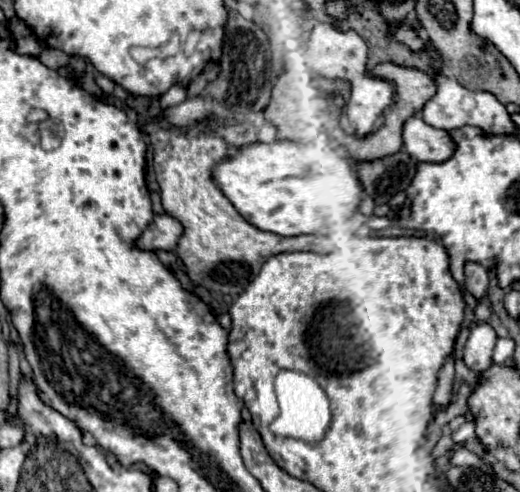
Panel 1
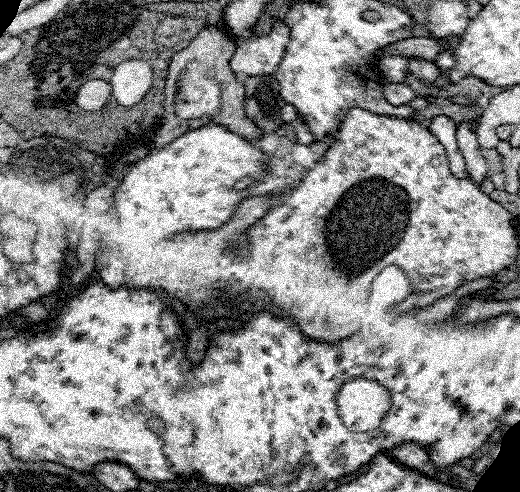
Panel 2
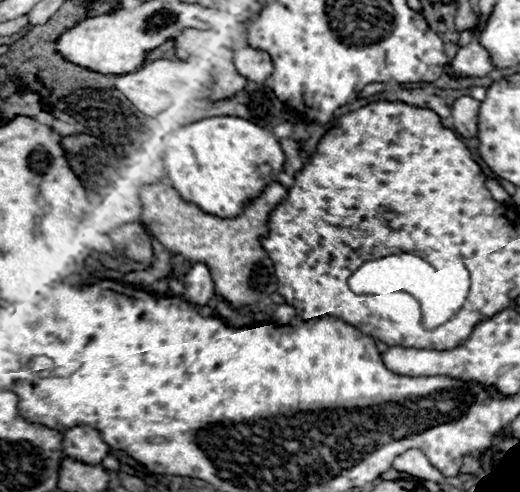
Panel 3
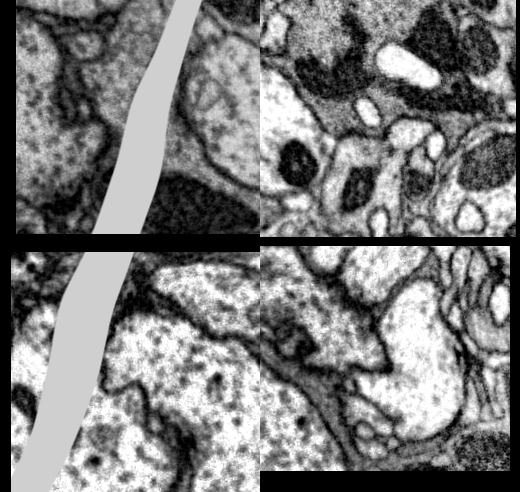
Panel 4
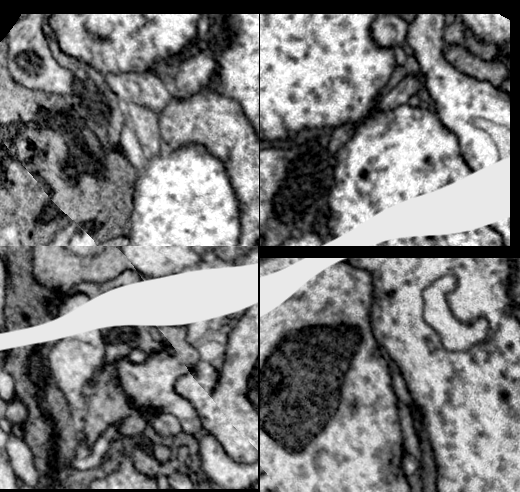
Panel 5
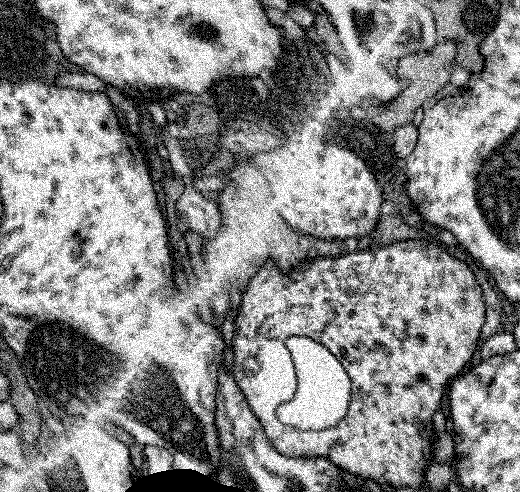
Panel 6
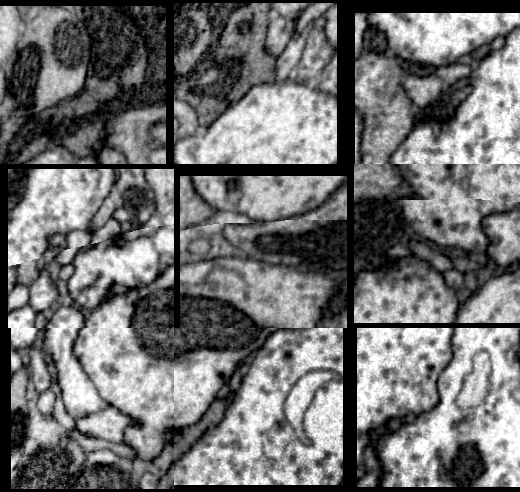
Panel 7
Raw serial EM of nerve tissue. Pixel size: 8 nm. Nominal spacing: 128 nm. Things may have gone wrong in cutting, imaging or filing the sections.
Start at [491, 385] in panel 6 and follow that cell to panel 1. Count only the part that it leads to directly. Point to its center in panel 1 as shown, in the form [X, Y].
[500, 402]

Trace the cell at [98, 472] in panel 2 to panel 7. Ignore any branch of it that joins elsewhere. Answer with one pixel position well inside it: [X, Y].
[508, 233]

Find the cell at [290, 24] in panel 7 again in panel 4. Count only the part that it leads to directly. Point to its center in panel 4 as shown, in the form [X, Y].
[275, 40]

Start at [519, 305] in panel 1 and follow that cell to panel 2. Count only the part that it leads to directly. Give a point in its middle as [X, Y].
[422, 69]

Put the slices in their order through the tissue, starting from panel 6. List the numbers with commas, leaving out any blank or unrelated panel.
6, 3, 1, 2, 5, 7, 4

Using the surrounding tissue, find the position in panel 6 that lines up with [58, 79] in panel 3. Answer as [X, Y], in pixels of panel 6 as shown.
[306, 14]

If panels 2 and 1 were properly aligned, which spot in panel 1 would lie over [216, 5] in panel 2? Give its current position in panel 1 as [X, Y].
[455, 83]

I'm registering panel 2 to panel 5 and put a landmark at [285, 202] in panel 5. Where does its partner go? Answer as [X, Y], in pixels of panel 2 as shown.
[217, 288]

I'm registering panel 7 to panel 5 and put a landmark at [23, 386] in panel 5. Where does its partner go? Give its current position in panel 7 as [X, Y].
[12, 149]

